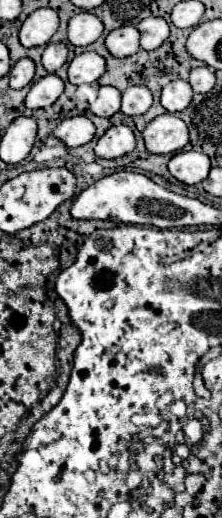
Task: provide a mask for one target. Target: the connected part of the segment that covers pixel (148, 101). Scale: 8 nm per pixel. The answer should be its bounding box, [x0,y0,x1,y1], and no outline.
[122,87,152,115]

